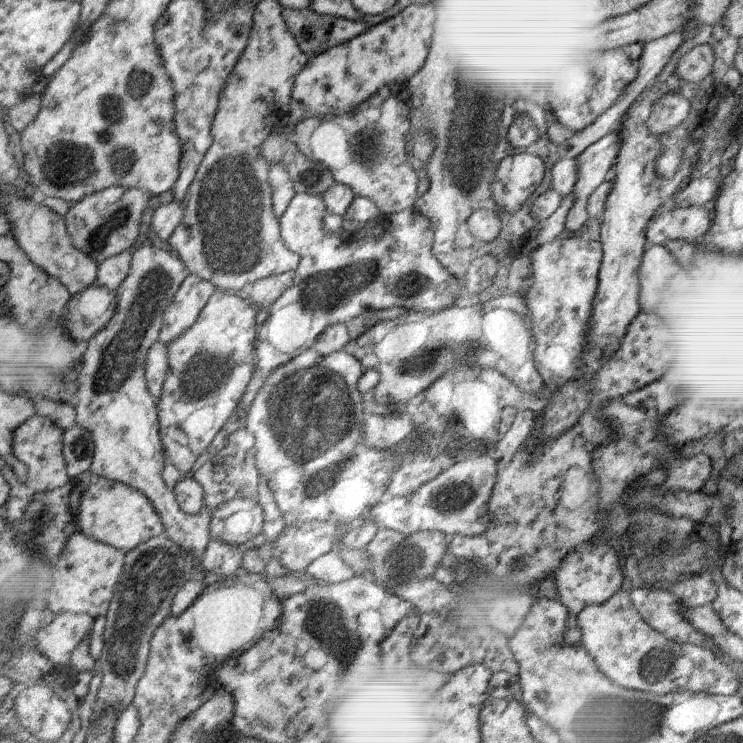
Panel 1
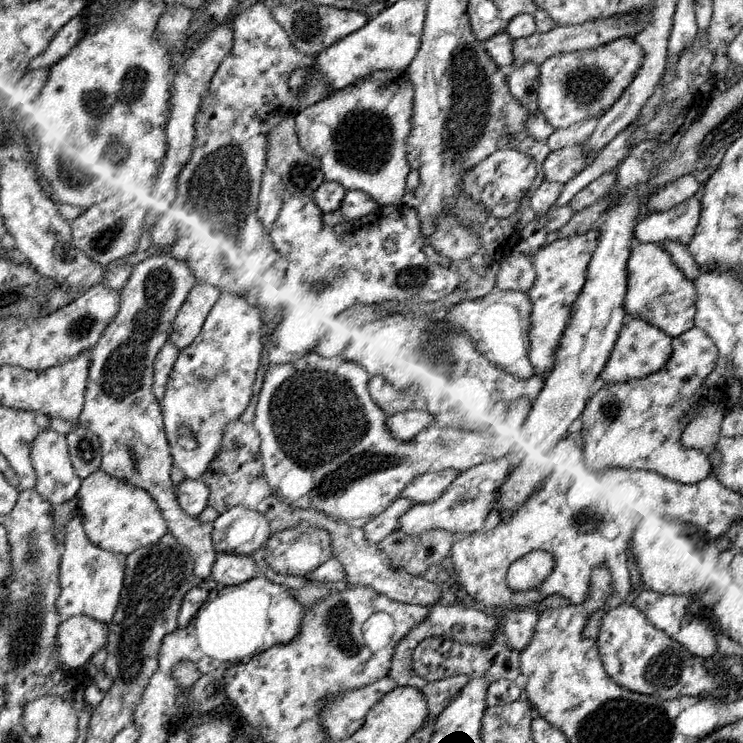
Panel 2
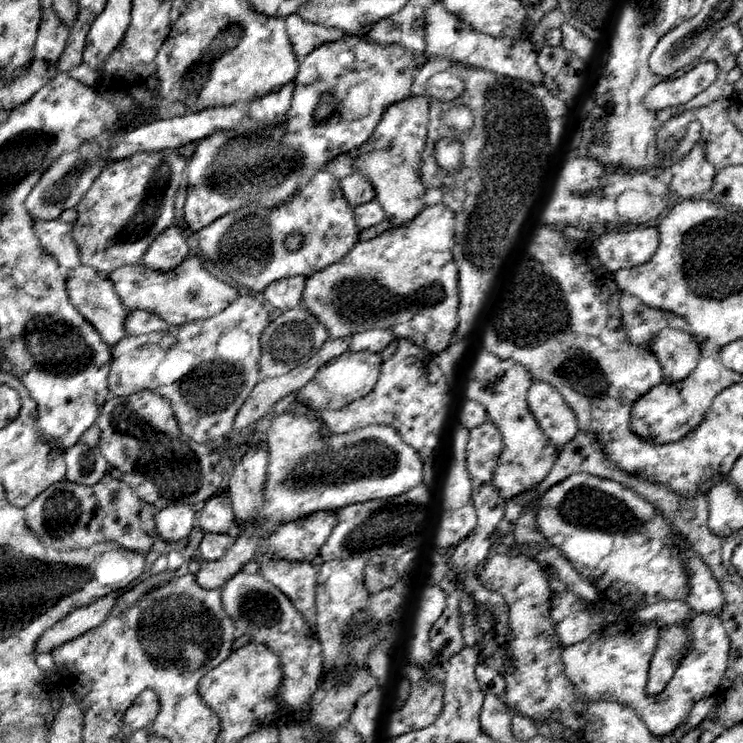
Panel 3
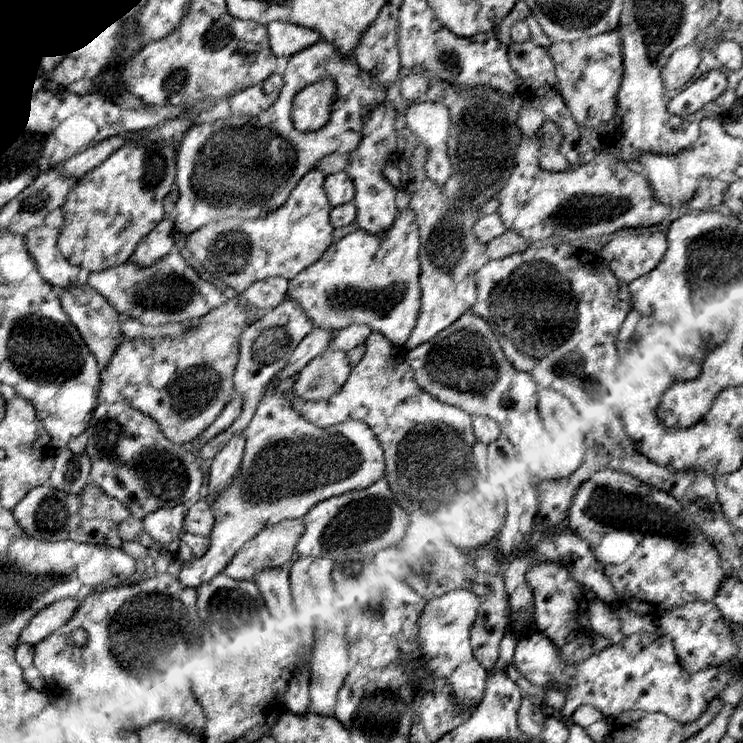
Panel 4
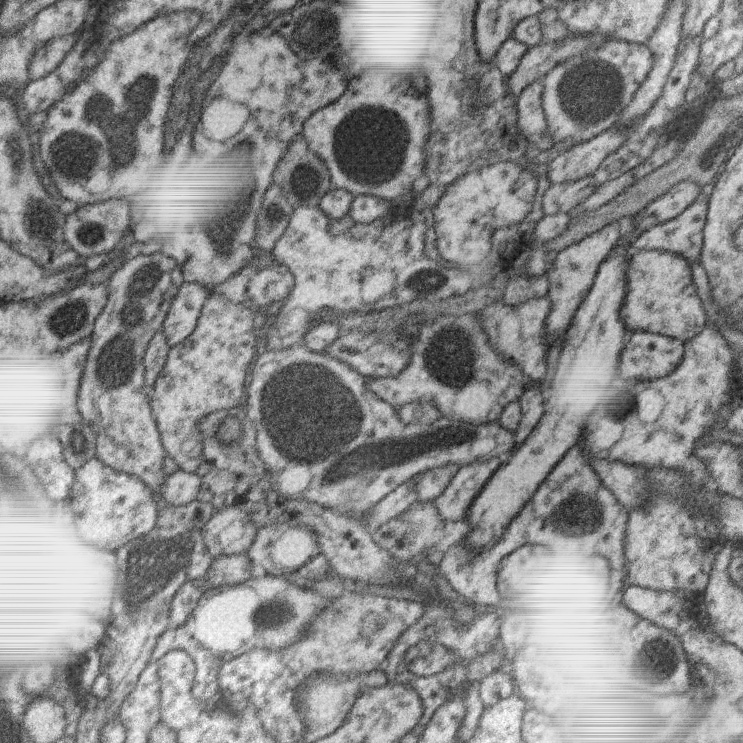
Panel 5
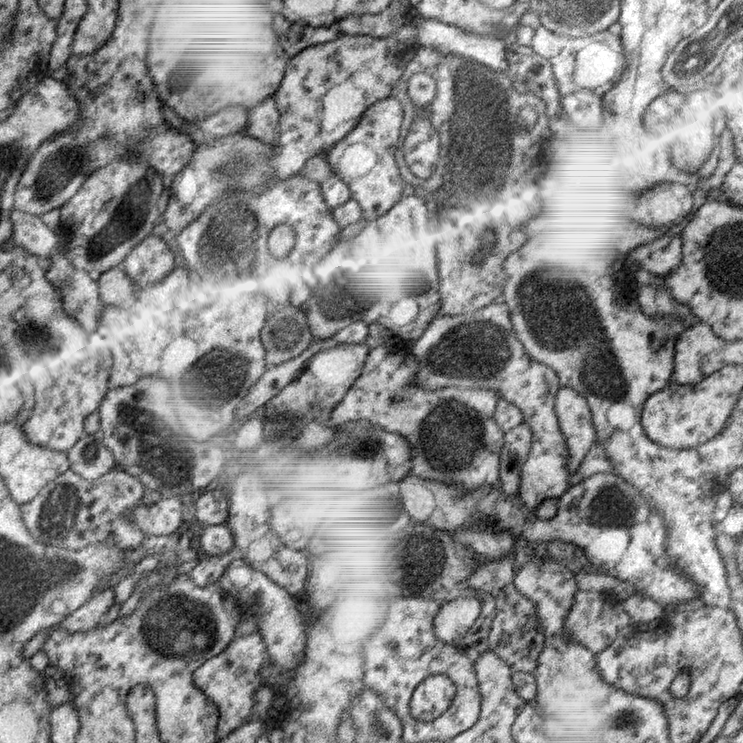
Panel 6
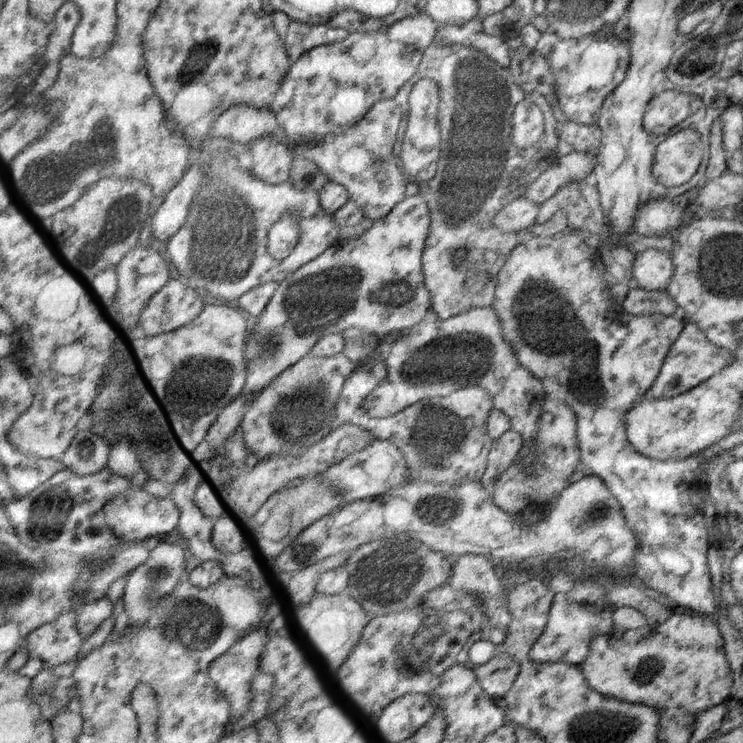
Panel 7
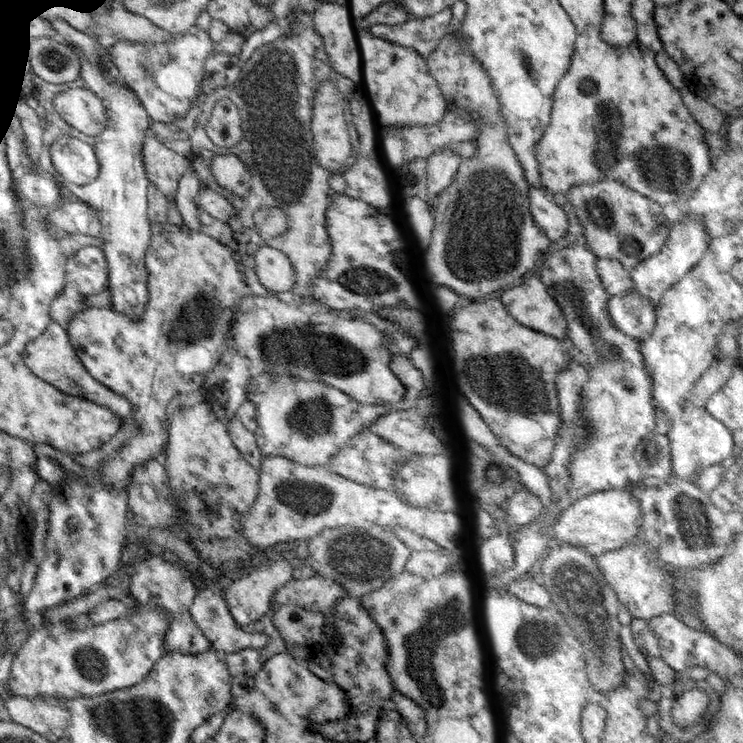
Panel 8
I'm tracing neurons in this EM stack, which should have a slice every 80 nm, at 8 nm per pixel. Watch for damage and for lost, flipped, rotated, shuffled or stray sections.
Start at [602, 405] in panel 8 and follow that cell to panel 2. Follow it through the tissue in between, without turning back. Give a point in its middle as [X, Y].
[120, 406]

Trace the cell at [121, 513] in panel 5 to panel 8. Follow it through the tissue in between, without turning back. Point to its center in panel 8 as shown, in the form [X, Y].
[605, 520]

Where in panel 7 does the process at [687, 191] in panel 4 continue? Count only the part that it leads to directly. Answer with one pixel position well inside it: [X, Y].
[734, 121]

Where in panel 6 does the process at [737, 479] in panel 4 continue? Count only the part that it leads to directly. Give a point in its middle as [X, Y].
[740, 519]

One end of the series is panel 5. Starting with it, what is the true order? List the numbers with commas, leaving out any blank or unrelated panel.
5, 2, 1, 8, 7, 6, 3, 4

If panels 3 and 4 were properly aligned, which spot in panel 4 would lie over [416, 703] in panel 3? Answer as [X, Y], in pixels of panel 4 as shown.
[453, 706]

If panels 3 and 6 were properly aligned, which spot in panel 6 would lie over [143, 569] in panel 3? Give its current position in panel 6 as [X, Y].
[141, 563]

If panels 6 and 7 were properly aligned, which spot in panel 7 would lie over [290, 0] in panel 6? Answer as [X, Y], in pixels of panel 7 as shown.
[293, 0]

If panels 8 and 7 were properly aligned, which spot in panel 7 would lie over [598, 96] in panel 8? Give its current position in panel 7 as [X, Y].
[115, 103]

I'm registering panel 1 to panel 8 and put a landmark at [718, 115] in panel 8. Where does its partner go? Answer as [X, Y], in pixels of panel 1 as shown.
[12, 113]

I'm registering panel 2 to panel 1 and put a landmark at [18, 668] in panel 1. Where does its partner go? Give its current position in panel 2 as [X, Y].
[25, 673]

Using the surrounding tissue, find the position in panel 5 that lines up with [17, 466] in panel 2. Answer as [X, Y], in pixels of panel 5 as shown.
[10, 461]

